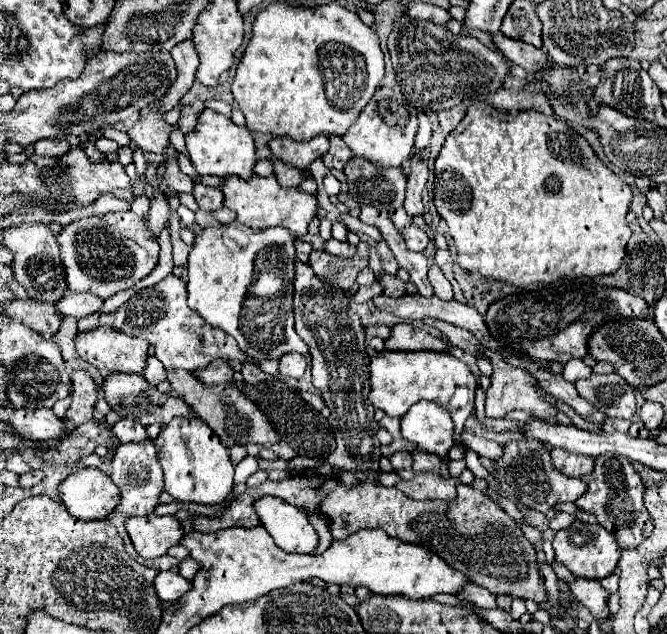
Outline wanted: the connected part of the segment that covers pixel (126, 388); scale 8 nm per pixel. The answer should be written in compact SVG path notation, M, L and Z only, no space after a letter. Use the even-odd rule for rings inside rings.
M110 374L104 380L104 396L114 412L118 412L122 418L138 420L144 426L150 424L162 424L166 426L174 416L192 416L194 410L190 404L186 404L182 398L172 394L162 394L154 384L144 380L144 376L130 376L130 374Z

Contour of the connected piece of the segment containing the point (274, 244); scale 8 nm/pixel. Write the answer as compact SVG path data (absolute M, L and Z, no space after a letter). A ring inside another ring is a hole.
M238 222L214 226L202 230L194 246L190 250L187 259L187 304L196 310L210 326L222 328L226 334L230 334L240 350L250 356L254 362L272 358L280 360L284 354L290 352L302 352L308 354L306 344L300 340L300 336L294 330L294 314L292 314L292 280L294 280L294 234L286 228L266 228L266 230L254 230L248 226L242 226ZM262 252L276 252L274 256L280 260L280 272L284 274L282 290L274 294L272 298L252 298L248 296L248 288L254 284L256 276L256 260L262 256ZM254 318L274 318L274 332L266 332L266 328L256 326Z

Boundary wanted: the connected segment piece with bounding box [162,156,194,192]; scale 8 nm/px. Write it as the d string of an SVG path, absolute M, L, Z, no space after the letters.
M174 156L166 160L166 170L164 170L164 176L162 178L168 184L168 188L174 190L174 192L192 192L194 182L190 180L190 176L186 176L180 170L180 166L178 166L178 162L176 162Z

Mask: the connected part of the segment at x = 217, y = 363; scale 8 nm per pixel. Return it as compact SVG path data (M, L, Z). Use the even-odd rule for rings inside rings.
M214 360L208 366L192 372L198 380L202 380L204 384L224 384L230 382L234 376L234 370L224 362L224 360Z

